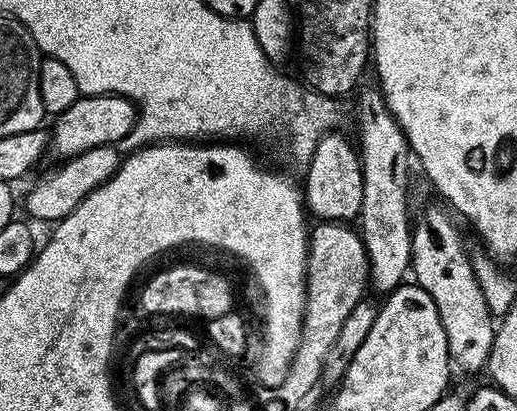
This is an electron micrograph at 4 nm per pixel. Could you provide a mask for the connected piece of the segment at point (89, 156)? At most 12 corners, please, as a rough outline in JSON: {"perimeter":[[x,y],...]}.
{"perimeter":[[113,145],[51,170],[25,201],[34,222],[62,221],[116,175]]}

